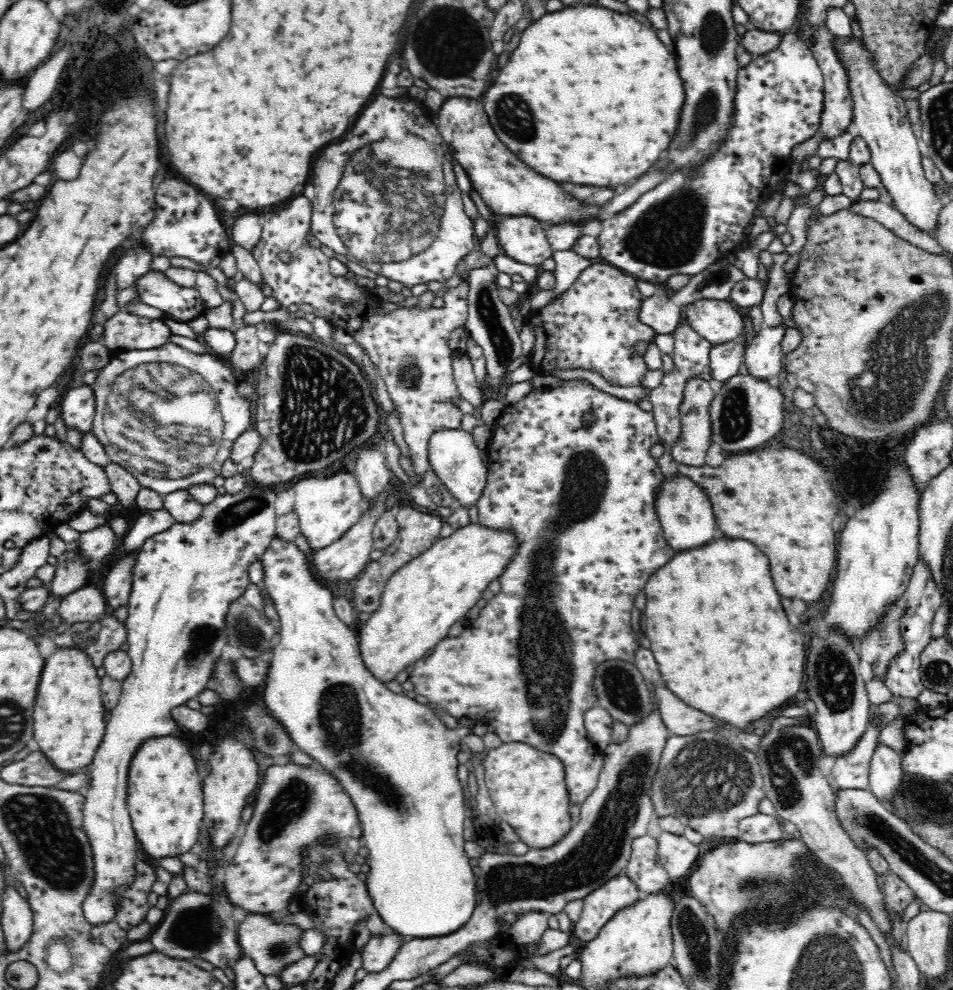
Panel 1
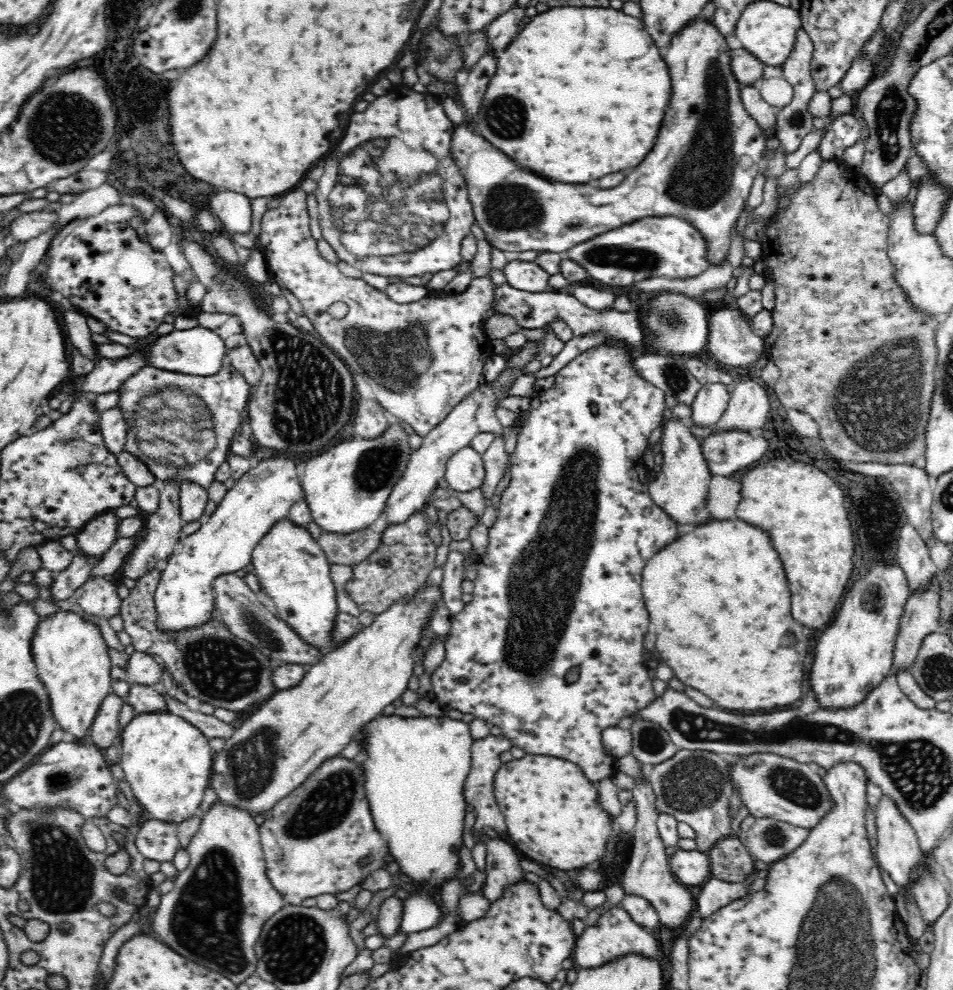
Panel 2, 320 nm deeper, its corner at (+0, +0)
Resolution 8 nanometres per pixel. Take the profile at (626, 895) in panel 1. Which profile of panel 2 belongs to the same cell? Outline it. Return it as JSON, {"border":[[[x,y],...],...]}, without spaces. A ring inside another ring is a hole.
{"border":[[[614,906],[602,915],[596,925],[584,930],[577,938],[574,949],[574,964],[577,969],[598,968],[626,955],[642,955],[648,959],[658,956],[658,944],[655,936],[636,925],[622,907]]]}

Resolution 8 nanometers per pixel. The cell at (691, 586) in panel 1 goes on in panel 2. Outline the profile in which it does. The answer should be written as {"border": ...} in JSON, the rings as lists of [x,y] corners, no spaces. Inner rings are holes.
{"border":[[[738,519],[710,520],[678,536],[648,559],[641,591],[650,619],[649,632],[656,635],[655,647],[684,684],[704,692],[728,710],[772,710],[788,706],[802,696],[808,640],[798,622],[782,620],[790,618],[790,590],[782,560],[768,532]]]}

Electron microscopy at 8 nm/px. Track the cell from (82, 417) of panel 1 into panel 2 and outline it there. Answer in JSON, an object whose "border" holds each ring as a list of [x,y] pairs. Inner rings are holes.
{"border":[[[162,323],[156,330],[154,336],[144,340],[140,346],[126,346],[130,349],[128,356],[124,358],[105,359],[96,361],[93,370],[86,376],[83,389],[86,393],[103,394],[118,391],[124,381],[128,380],[144,367],[152,367],[149,361],[149,352],[153,344],[163,336],[174,330],[172,323]]]}

